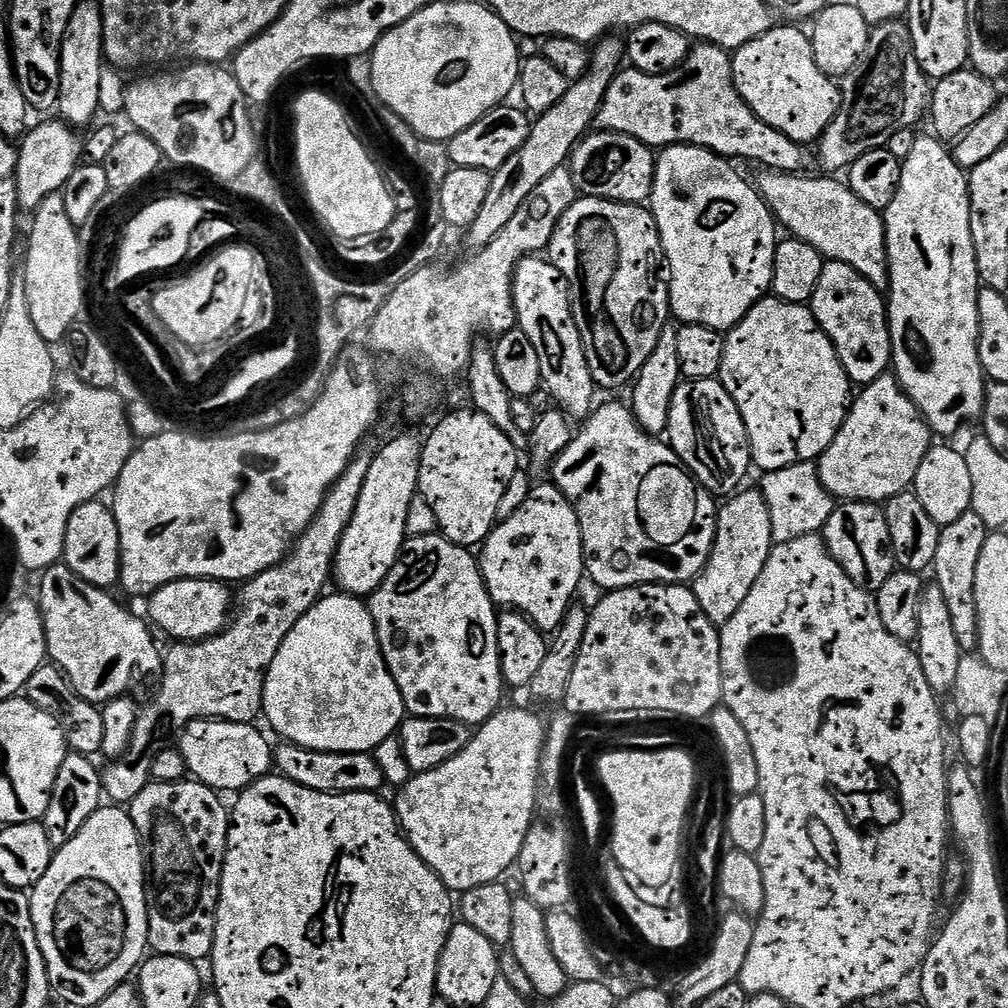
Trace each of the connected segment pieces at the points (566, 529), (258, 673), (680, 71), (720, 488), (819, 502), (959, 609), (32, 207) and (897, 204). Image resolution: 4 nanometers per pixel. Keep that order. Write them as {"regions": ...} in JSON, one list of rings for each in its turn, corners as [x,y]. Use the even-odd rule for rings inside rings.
{"regions":[[[[537,483],[526,502],[492,529],[479,549],[478,563],[493,604],[522,613],[545,634],[555,633],[577,599],[580,579],[586,576],[582,530],[574,506],[555,484]]],[[[357,451],[338,478],[338,482],[334,482],[314,522],[310,522],[308,529],[296,537],[296,543],[293,544],[288,559],[262,574],[251,577],[243,585],[245,588],[238,592],[238,611],[228,627],[216,636],[211,636],[209,640],[173,643],[171,645],[173,648],[166,652],[164,675],[160,677],[158,687],[155,689],[156,697],[145,708],[143,705],[139,709],[130,746],[123,756],[109,763],[112,765],[108,769],[106,767],[103,769],[104,794],[113,805],[131,805],[132,800],[138,798],[138,794],[142,794],[142,790],[146,790],[148,784],[153,783],[152,767],[155,760],[163,751],[171,749],[177,743],[178,737],[188,724],[198,719],[206,719],[255,725],[261,719],[264,711],[266,674],[270,670],[270,662],[274,662],[274,654],[278,654],[278,646],[286,642],[286,634],[294,630],[298,618],[306,615],[319,602],[321,596],[325,595],[327,588],[324,587],[327,586],[328,580],[330,584],[333,579],[336,551],[342,542],[346,526],[350,526],[350,518],[354,518],[354,510],[362,495],[362,486],[366,483],[366,474],[370,474],[373,453],[364,451]]],[[[697,43],[689,51],[687,58],[673,72],[666,74],[651,76],[631,66],[617,72],[598,110],[595,127],[602,132],[630,134],[653,150],[663,150],[673,144],[689,144],[695,148],[708,148],[717,156],[723,156],[732,162],[757,160],[761,164],[759,167],[769,172],[800,174],[807,169],[804,167],[812,160],[805,145],[786,138],[782,130],[766,126],[766,122],[762,122],[762,118],[758,118],[758,114],[750,110],[750,106],[734,86],[732,57],[717,44]]],[[[684,380],[674,390],[669,410],[669,424],[666,433],[670,447],[679,454],[680,461],[696,478],[696,483],[717,498],[728,498],[737,491],[743,476],[753,467],[752,451],[748,445],[746,426],[734,398],[715,380]]],[[[813,462],[796,463],[782,470],[765,473],[760,480],[760,491],[770,510],[773,543],[790,542],[795,538],[811,536],[823,531],[825,522],[836,507],[835,497],[825,490],[819,467]]],[[[969,510],[954,522],[943,525],[938,538],[938,554],[934,554],[931,571],[936,572],[934,583],[942,590],[958,638],[958,646],[965,654],[972,654],[980,647],[978,642],[978,606],[974,602],[974,570],[978,566],[978,558],[982,554],[982,546],[986,546],[986,538],[990,531],[978,514]]],[[[53,118],[35,128],[36,125],[23,137],[19,145],[16,167],[20,206],[28,214],[35,213],[36,208],[46,202],[46,198],[57,195],[64,184],[70,182],[70,174],[74,174],[74,170],[80,167],[84,156],[84,140],[76,133],[79,131],[73,125]]],[[[917,134],[914,138],[914,146],[908,157],[901,163],[902,178],[898,182],[898,194],[894,194],[894,202],[883,209],[884,237],[886,238],[886,250],[888,251],[888,287],[886,289],[886,307],[888,309],[888,329],[892,339],[892,363],[894,375],[900,382],[900,387],[914,402],[914,406],[920,411],[929,429],[937,437],[952,436],[963,424],[971,420],[979,421],[984,414],[984,394],[986,391],[986,377],[984,367],[978,354],[978,342],[980,341],[980,323],[978,322],[978,294],[982,287],[978,262],[974,254],[974,238],[970,230],[970,214],[972,213],[972,195],[968,193],[968,176],[965,169],[957,162],[953,149],[945,141],[935,134]]]]}

